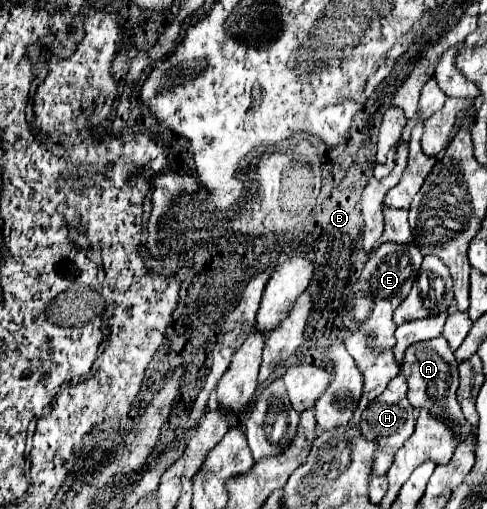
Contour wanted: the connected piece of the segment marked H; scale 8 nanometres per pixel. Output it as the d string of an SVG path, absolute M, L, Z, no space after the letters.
M400 374L400 376L396 376L396 378L386 386L386 390L384 390L378 398L374 398L374 400L368 404L368 408L362 412L362 420L360 420L362 436L380 442L380 448L378 448L378 454L376 454L376 460L374 460L374 470L372 470L374 476L386 476L386 474L388 474L388 468L392 466L398 448L400 448L400 446L412 436L412 432L414 432L416 418L414 418L414 408L410 406L408 398L406 398L406 390L408 390L406 378Z

